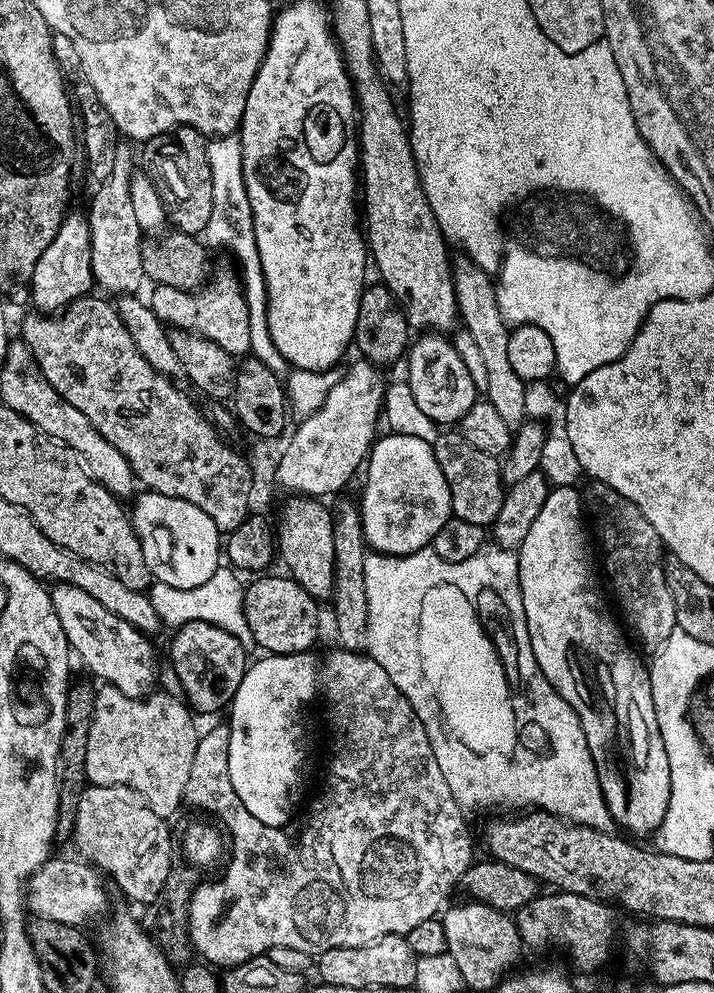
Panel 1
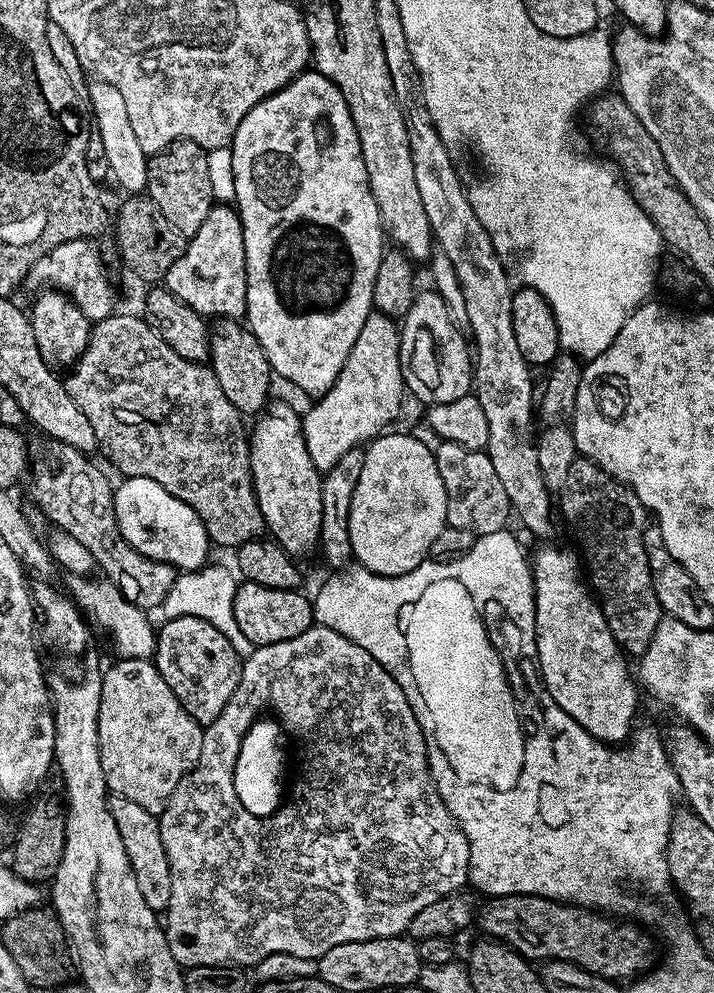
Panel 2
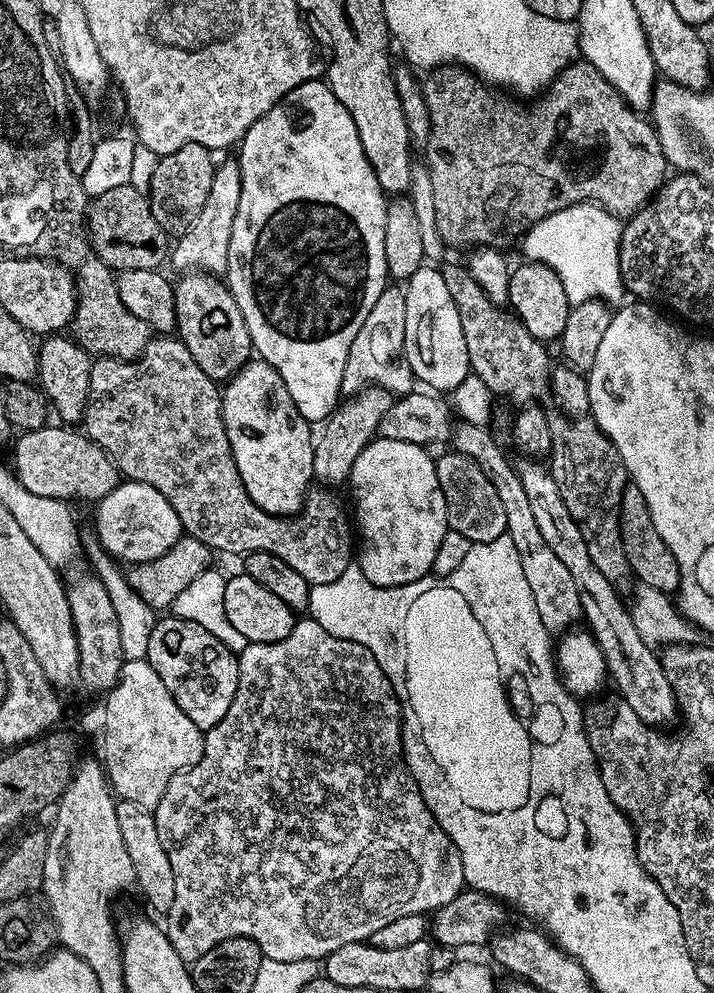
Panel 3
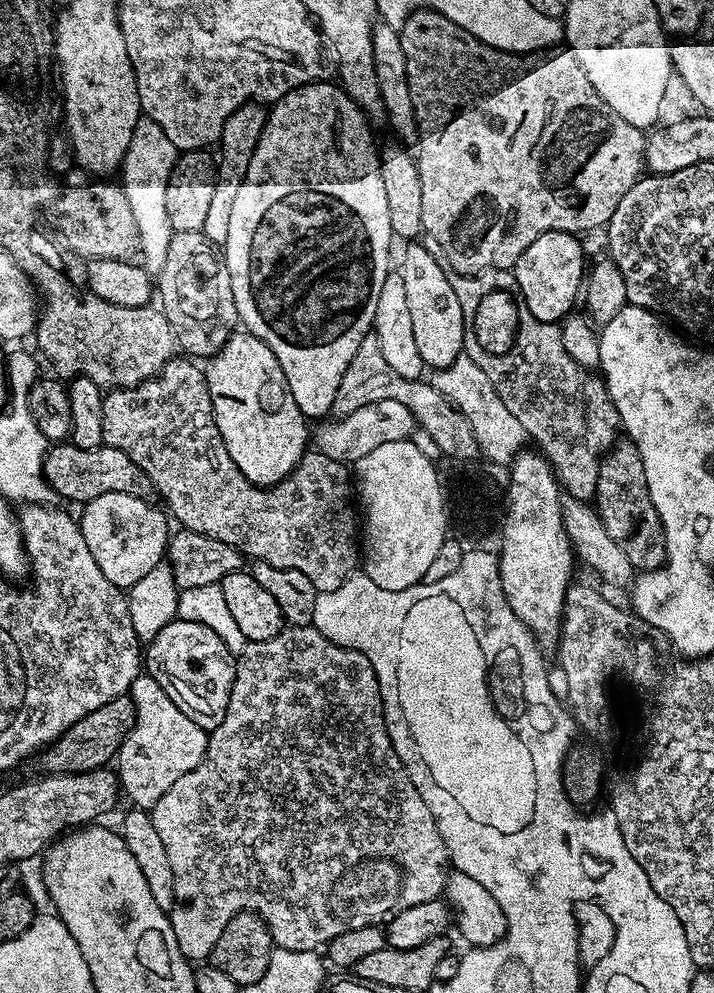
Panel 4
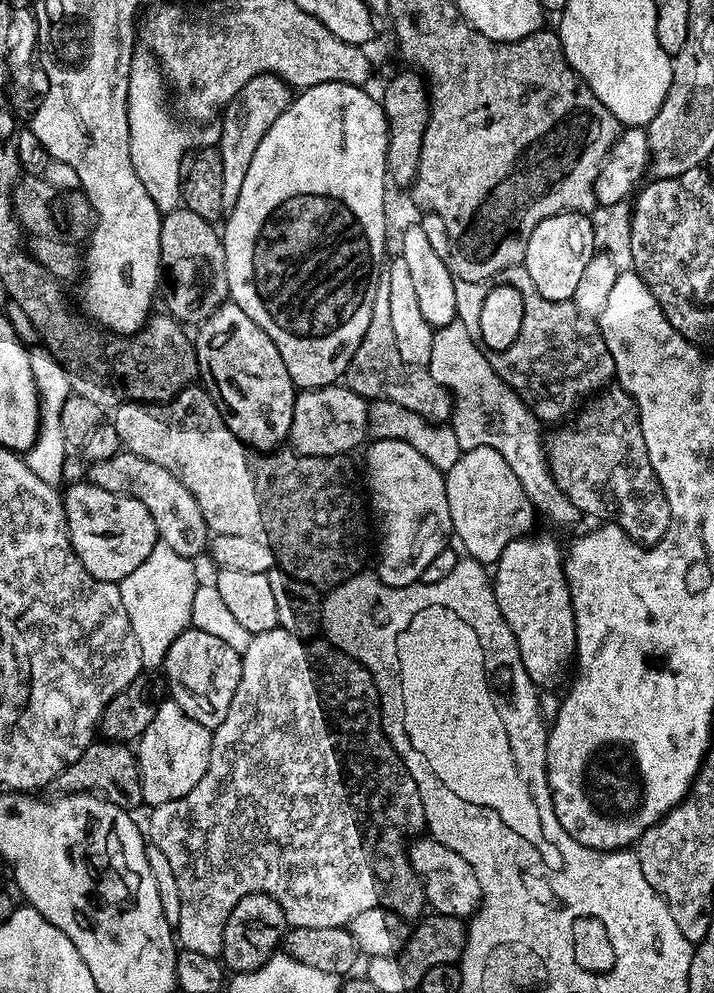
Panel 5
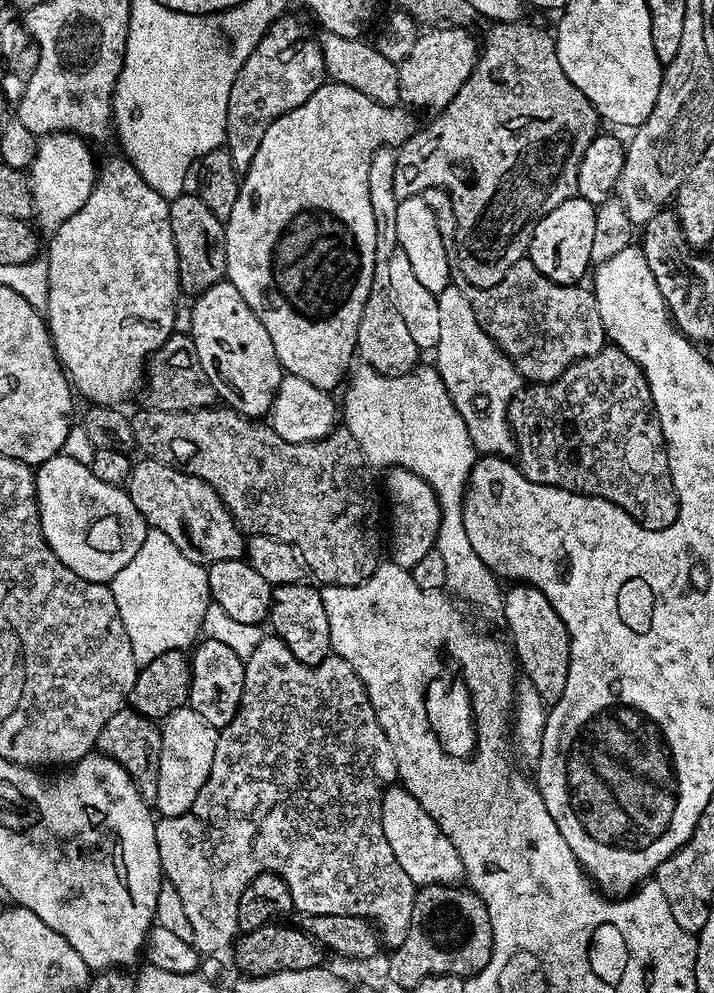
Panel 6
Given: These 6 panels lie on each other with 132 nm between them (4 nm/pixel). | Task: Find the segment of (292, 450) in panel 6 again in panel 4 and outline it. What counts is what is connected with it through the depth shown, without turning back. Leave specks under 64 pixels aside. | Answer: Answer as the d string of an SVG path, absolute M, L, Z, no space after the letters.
M174 358L170 362L166 362L166 366L158 375L151 376L136 388L113 388L104 396L102 402L102 438L104 444L107 447L117 448L130 454L130 458L137 466L142 466L146 478L150 478L155 495L157 497L160 495L168 503L169 509L167 508L167 511L175 523L176 520L180 523L181 529L206 534L210 538L218 538L218 542L226 542L230 546L234 546L245 557L251 558L253 561L261 560L262 562L270 562L270 566L278 566L286 570L299 570L300 573L306 574L306 578L310 578L310 582L314 582L317 593L338 590L338 586L342 586L342 582L346 582L348 577L357 571L358 561L362 556L362 544L358 539L358 508L354 503L354 480L350 475L349 465L343 460L330 458L319 450L308 450L305 451L304 457L300 459L294 471L282 482L271 484L269 488L252 484L246 478L246 474L242 474L242 470L238 470L238 466L234 466L234 458L230 458L230 454L222 442L222 434L218 434L208 386L204 383L204 368L201 365L196 365L199 363L193 362L191 359L180 359Z

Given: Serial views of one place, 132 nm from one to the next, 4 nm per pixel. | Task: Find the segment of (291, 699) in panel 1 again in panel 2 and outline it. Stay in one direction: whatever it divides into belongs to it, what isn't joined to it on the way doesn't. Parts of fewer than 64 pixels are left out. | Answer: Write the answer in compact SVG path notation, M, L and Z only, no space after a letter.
M258 718L254 721L250 730L242 738L242 746L238 750L238 762L234 766L234 794L238 794L238 802L242 802L242 806L246 806L246 810L250 810L250 814L255 816L272 815L280 807L282 797L286 792L286 780L284 784L285 737L282 735L282 729L275 719L264 719Z

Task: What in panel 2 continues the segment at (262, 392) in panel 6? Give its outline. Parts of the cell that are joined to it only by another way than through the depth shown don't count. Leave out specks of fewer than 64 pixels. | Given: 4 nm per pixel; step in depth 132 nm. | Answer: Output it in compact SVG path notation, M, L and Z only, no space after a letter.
M273 399L264 411L255 417L256 425L250 428L248 453L250 454L250 470L252 485L256 491L256 501L262 510L262 518L267 535L286 550L293 558L301 558L308 551L315 549L320 543L322 530L322 474L310 462L310 452L304 442L304 425L302 417L290 410L285 402Z

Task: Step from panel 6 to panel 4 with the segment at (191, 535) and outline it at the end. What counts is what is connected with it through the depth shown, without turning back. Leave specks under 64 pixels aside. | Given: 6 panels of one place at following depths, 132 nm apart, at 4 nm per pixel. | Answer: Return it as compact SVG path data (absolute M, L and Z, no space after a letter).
M71 442L53 443L45 454L44 479L47 480L49 487L52 488L52 491L54 491L60 500L80 500L79 502L87 502L98 498L102 494L130 494L131 496L148 500L154 492L150 478L146 478L146 473L142 471L142 466L137 466L130 458L130 454L107 446L82 450L78 446L74 446Z

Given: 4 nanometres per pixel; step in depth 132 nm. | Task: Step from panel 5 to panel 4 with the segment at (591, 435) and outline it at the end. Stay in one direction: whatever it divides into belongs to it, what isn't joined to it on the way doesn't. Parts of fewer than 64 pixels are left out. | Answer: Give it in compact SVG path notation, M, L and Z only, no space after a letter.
M627 438L613 444L600 464L594 497L594 506L600 513L600 521L606 526L606 534L610 534L610 538L622 546L622 551L626 553L626 558L630 558L637 573L663 568L668 559L666 520L661 509L659 512L652 501L652 492L648 489L648 472L640 456L643 456L641 449Z

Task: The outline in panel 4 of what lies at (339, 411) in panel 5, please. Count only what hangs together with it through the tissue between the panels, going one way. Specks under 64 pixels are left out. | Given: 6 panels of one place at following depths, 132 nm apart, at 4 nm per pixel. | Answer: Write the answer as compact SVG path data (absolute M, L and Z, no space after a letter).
M387 400L386 402L370 402L366 406L362 406L358 410L354 410L350 414L339 418L328 418L323 422L317 423L314 428L314 444L322 454L326 454L335 460L343 460L345 462L355 462L366 458L366 454L370 454L386 442L402 442L403 440L412 440L414 434L412 431L417 431L418 425L414 414L410 410L406 410L406 406L402 406L402 402L394 402Z

